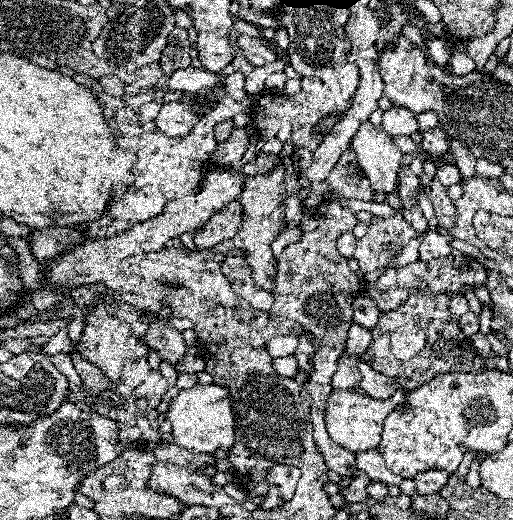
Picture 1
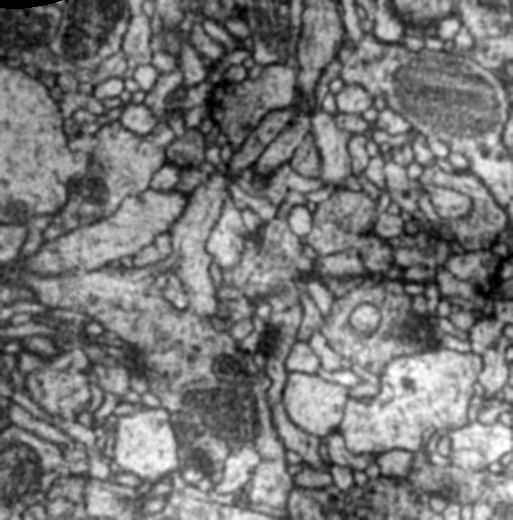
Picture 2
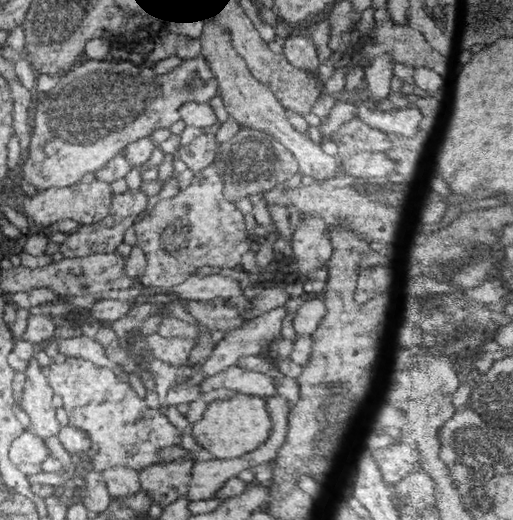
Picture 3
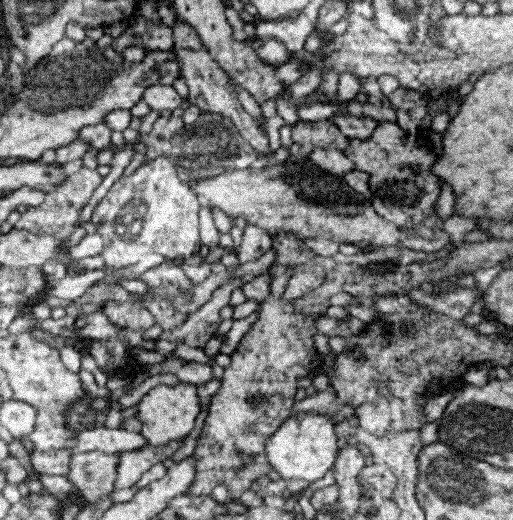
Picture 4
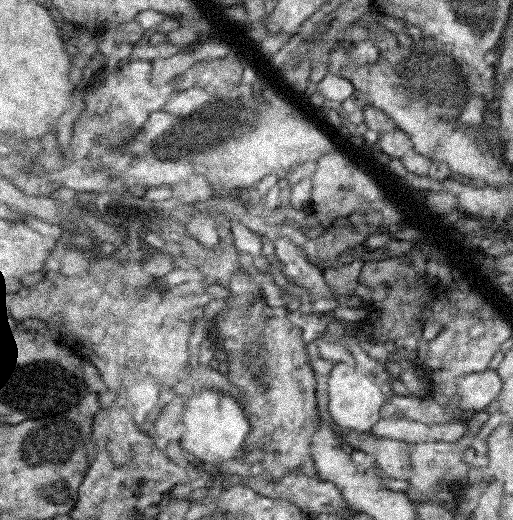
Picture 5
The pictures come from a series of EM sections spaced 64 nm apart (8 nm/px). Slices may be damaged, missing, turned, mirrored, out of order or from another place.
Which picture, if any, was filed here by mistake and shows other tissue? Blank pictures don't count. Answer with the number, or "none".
none

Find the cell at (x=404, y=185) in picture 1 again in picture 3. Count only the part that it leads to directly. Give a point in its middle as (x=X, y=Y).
(x=200, y=153)

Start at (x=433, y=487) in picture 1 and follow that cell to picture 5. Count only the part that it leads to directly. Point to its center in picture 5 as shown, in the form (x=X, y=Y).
(x=450, y=433)

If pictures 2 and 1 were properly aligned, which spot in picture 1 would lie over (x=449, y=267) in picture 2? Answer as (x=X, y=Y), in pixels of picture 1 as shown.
(x=494, y=290)

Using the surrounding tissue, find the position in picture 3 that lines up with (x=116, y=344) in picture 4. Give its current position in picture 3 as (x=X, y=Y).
(x=169, y=360)

